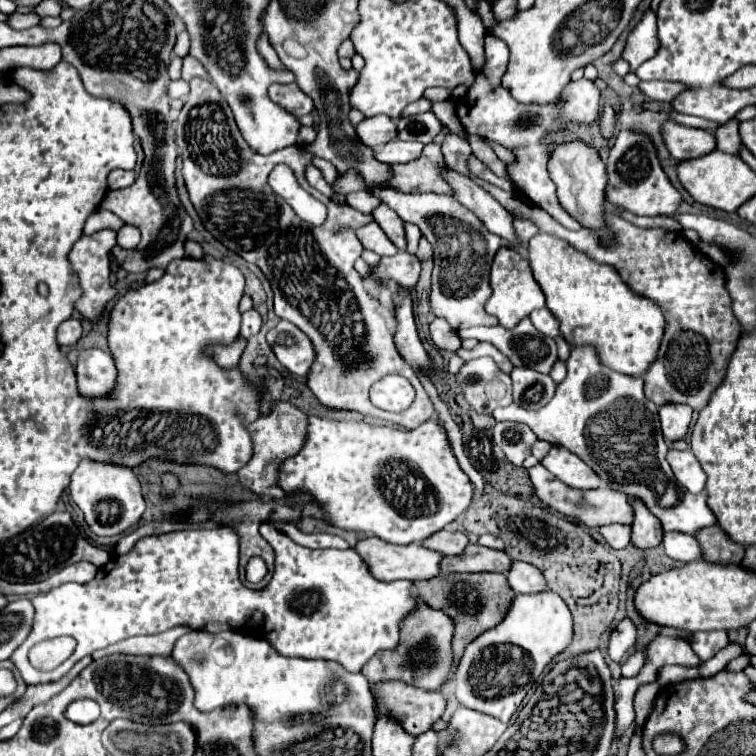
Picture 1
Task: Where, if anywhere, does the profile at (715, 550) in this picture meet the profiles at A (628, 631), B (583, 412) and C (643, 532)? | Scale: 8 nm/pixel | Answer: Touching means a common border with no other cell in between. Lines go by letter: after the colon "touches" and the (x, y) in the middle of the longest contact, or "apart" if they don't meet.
A: apart
B: touches (704, 528)
C: apart

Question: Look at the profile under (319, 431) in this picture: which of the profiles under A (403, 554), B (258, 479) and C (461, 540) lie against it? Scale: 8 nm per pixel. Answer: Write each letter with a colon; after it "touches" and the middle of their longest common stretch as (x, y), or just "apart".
A: touches (391, 542)
B: touches (292, 456)
C: touches (432, 534)

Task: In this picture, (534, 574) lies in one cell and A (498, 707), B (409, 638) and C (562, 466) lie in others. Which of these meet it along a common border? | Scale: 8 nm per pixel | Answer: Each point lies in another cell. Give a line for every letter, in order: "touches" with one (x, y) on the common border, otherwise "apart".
A: touches (532, 593)
B: apart
C: apart

